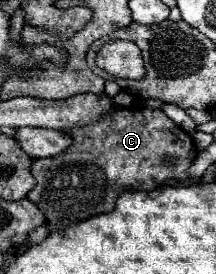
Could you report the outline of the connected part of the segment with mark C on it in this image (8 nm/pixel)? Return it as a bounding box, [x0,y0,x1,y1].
[28,108,198,232]

